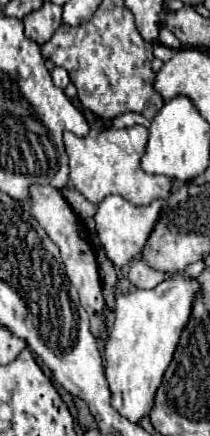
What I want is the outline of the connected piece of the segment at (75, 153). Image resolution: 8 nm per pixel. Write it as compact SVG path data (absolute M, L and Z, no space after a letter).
M140 125L126 129L106 129L96 137L76 137L74 133L66 131L64 147L70 165L70 183L94 205L98 205L108 195L122 195L134 205L148 205L158 197L166 199L170 195L170 177L150 175L140 169L140 157L144 155L146 141L148 129Z

